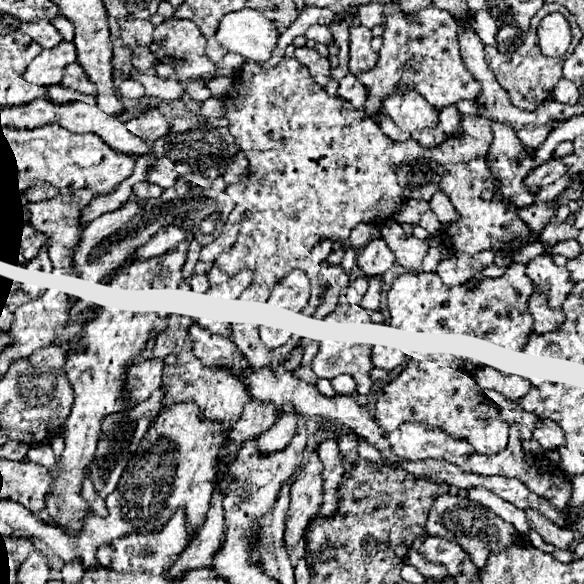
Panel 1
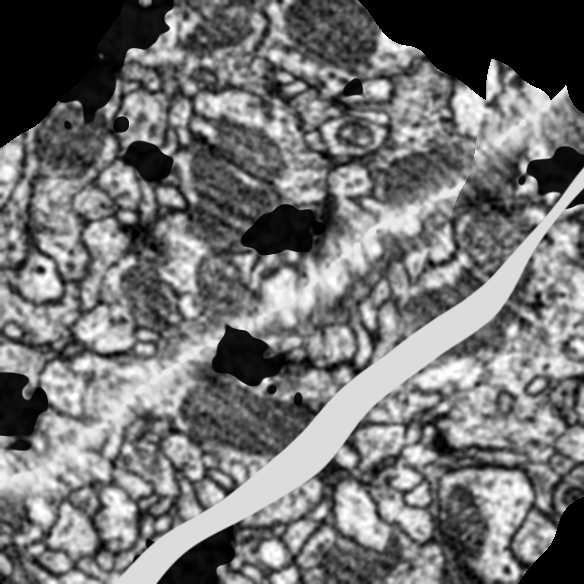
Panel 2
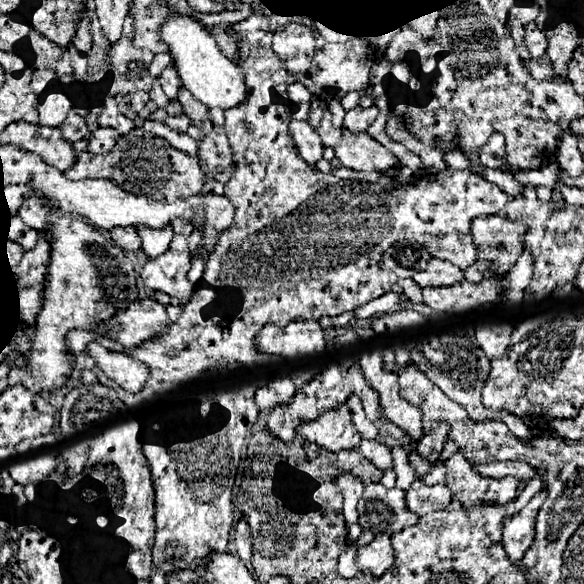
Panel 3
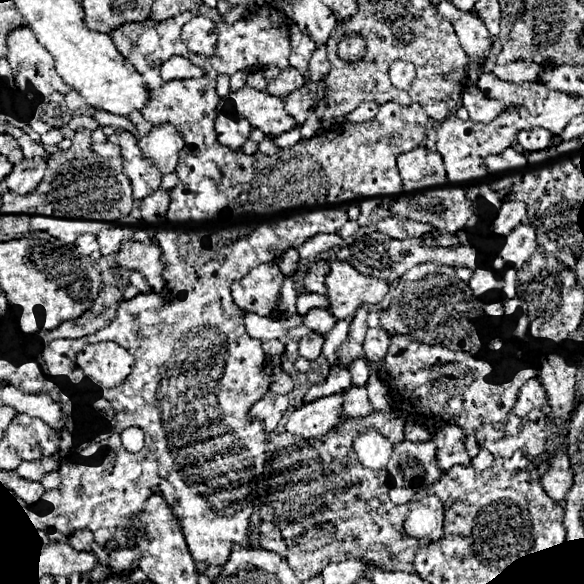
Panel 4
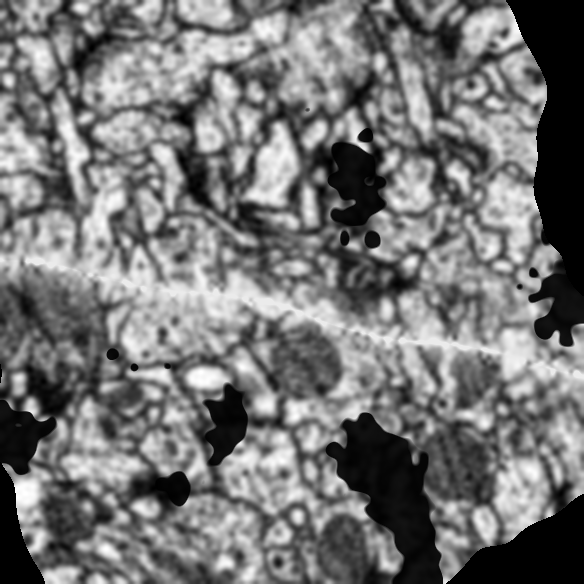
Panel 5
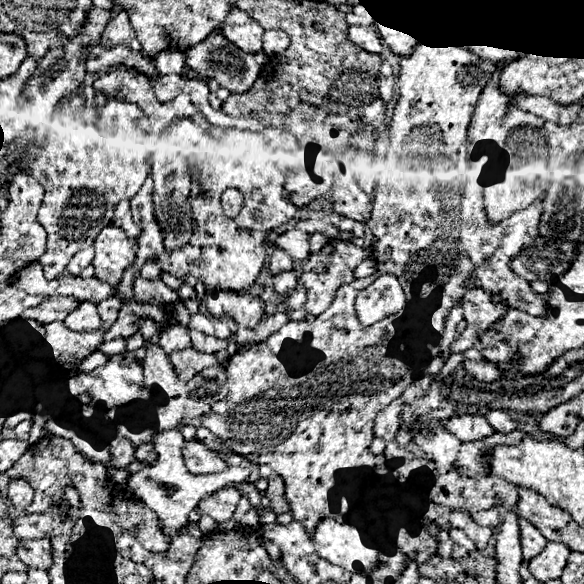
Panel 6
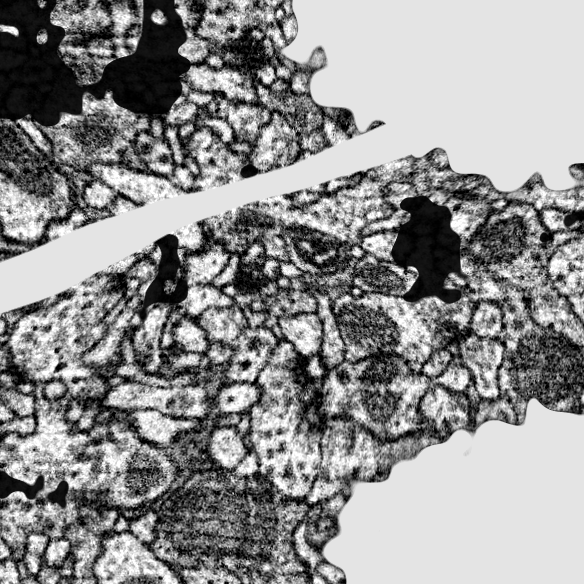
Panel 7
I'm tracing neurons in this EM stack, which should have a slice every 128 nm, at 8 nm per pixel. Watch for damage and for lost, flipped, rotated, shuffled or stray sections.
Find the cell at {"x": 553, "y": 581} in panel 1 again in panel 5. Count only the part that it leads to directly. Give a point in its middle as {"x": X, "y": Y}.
{"x": 35, "y": 514}

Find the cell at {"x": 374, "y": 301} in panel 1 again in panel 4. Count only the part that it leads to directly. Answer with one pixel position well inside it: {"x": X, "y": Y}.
{"x": 320, "y": 319}

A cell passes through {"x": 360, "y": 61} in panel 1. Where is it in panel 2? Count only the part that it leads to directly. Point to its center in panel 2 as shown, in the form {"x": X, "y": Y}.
{"x": 137, "y": 486}

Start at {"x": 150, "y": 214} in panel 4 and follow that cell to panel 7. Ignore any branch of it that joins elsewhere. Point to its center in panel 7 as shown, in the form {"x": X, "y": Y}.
{"x": 188, "y": 113}

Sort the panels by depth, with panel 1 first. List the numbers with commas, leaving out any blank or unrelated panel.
1, 6, 3, 4, 2, 7, 5

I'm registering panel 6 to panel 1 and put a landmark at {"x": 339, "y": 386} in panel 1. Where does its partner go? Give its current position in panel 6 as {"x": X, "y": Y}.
{"x": 337, "y": 224}

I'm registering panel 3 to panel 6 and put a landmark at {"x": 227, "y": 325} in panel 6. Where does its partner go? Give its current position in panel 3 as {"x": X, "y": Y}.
{"x": 402, "y": 313}

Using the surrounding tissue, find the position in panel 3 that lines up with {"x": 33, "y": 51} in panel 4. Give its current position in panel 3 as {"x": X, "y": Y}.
{"x": 131, "y": 8}

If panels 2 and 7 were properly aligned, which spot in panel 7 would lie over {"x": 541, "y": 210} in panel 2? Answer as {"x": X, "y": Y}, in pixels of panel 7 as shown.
{"x": 130, "y": 527}

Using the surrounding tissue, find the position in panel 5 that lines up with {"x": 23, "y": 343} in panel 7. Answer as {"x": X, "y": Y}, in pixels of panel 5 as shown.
{"x": 109, "y": 51}

